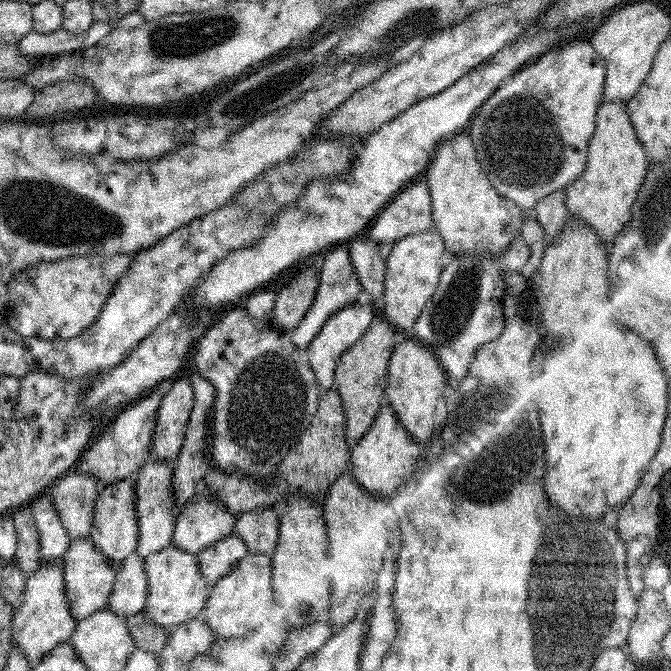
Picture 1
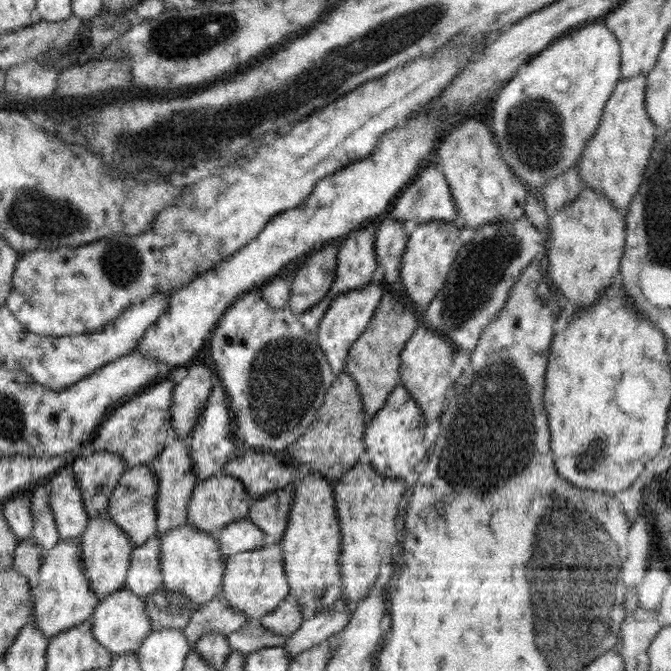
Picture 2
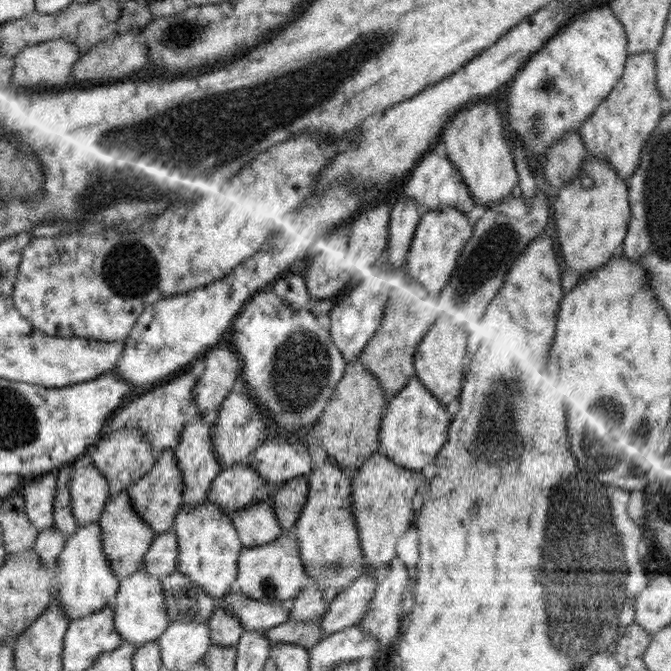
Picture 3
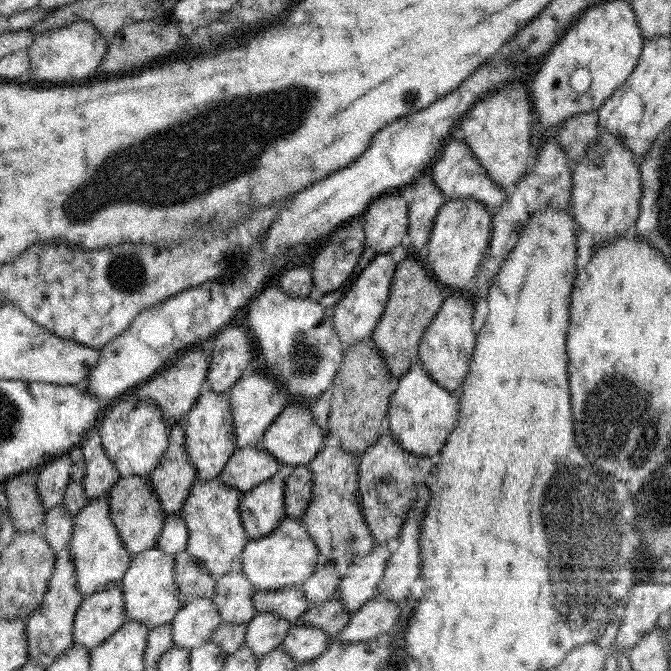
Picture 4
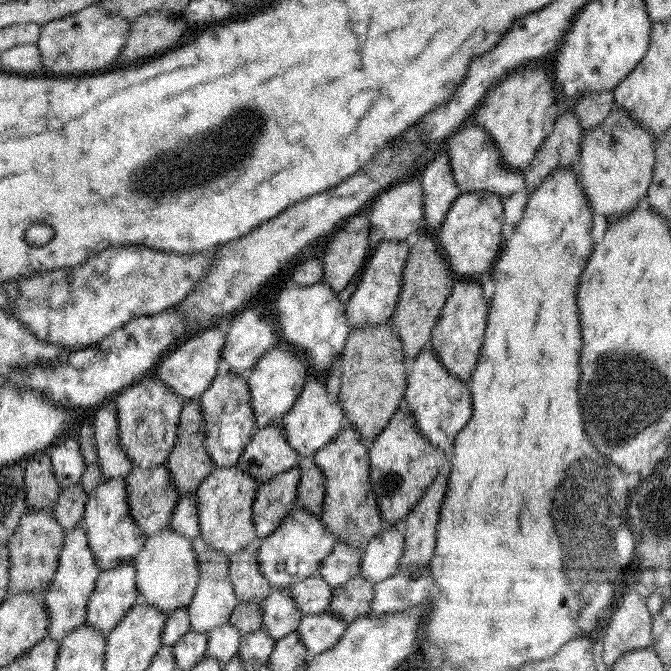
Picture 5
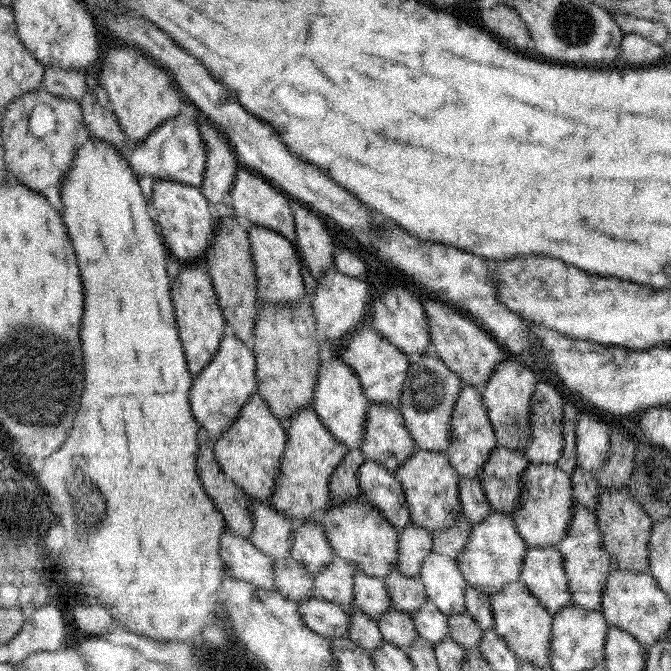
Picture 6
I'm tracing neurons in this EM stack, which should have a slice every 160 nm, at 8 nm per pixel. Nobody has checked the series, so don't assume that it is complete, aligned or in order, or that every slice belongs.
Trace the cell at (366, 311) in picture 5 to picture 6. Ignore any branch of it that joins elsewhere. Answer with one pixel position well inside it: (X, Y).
(278, 272)

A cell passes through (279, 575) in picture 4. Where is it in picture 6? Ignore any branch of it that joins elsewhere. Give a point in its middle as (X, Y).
(356, 532)

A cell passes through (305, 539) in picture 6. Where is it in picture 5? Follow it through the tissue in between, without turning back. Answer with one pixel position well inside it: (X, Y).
(345, 563)

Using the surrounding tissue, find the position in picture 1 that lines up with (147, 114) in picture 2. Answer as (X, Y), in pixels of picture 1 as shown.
(144, 118)

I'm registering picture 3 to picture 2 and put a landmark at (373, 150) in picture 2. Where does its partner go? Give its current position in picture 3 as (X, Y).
(368, 147)

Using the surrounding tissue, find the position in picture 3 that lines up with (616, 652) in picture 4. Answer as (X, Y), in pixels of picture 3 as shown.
(621, 655)

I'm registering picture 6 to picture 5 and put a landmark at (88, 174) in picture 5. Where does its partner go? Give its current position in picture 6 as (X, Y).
(582, 174)

